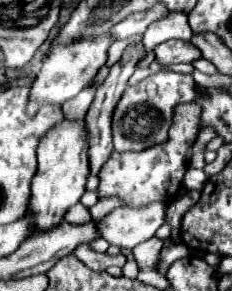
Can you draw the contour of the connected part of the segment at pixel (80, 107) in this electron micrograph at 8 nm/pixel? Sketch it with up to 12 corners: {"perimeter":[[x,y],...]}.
{"perimeter":[[95,89],[63,103],[63,113],[69,121],[83,121]]}

